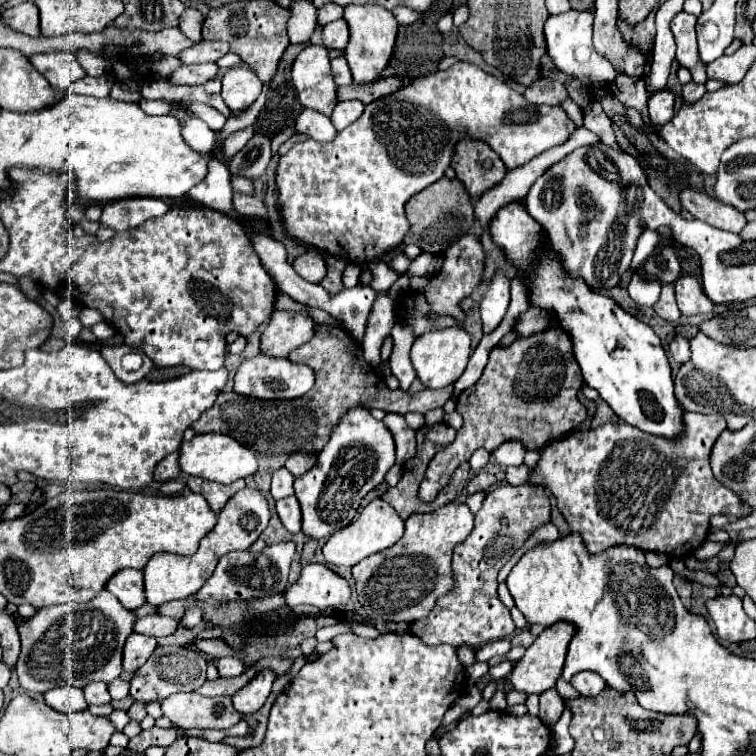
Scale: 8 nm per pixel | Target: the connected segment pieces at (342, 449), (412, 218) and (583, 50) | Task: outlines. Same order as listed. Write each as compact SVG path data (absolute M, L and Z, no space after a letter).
M360 406L350 410L318 454L316 466L294 480L296 498L302 506L304 534L312 538L328 538L336 530L348 526L358 512L362 498L384 480L394 464L394 438L384 422L372 418L370 412Z
M440 178L438 182L430 184L426 190L414 194L410 202L406 202L406 216L410 222L410 230L404 238L406 244L416 244L422 252L440 254L446 246L456 242L460 236L468 234L474 222L474 202L462 182L458 178L448 180Z
M568 10L558 16L550 16L544 24L544 38L546 38L546 54L550 56L556 70L566 76L574 76L576 80L584 82L592 88L606 88L614 82L618 74L614 74L614 66L602 58L592 46L592 22L594 14L590 10Z

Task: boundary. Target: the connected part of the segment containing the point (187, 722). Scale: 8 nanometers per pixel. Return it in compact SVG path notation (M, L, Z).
M172 694L160 702L162 714L178 728L216 728L224 730L234 726L242 716L234 710L228 696L202 696L202 694Z

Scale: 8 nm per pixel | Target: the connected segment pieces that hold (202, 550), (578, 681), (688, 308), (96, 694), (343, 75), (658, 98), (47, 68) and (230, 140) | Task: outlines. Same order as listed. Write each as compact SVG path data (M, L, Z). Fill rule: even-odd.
M242 488L236 492L228 504L222 508L218 514L218 524L210 534L206 534L196 550L196 554L190 556L176 556L176 554L154 554L150 562L144 568L144 586L146 586L146 602L160 606L168 600L178 600L178 598L188 598L196 594L204 582L212 576L218 560L232 552L232 550L246 550L250 548L258 536L264 532L270 520L270 510L264 494L260 490L252 488Z
M578 672L574 674L570 684L576 688L580 696L596 696L602 692L602 688L606 688L604 680L594 672Z
M680 276L676 282L676 300L682 316L708 314L714 308L714 302L704 294L702 284L694 276Z
M92 682L84 688L84 696L88 704L108 704L110 702L110 694L108 694L108 686L104 682Z
M344 56L332 58L332 76L338 86L352 84L352 74L350 74L350 68L348 68L348 62Z
M656 92L648 100L648 112L654 124L666 124L674 116L674 94Z
M56 50L50 54L38 54L30 58L32 66L50 82L50 86L58 92L70 90L70 86L84 78L84 68L76 62L76 56L66 50Z
M256 122L251 126L231 134L224 142L223 155L226 159L231 159L247 144L248 140L254 135Z

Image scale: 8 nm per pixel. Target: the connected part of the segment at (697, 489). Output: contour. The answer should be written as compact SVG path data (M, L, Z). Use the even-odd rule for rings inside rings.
M684 412L682 414L682 422L686 426L686 430L682 430L682 438L658 438L654 434L646 434L626 422L604 422L600 424L598 428L592 428L592 430L576 430L572 432L570 436L566 438L560 438L560 440L554 440L550 442L544 450L542 450L542 458L538 462L538 466L534 468L534 474L530 478L532 484L540 484L540 486L546 486L558 500L558 508L564 516L564 520L568 522L570 526L570 532L578 532L586 544L586 550L590 554L600 554L604 550L608 550L610 546L634 546L634 548L640 548L644 552L658 552L658 554L666 554L670 560L674 558L686 558L686 556L692 556L704 542L706 542L706 536L708 536L708 530L710 530L710 518L714 514L724 514L724 516L730 516L730 518L744 518L746 514L752 514L752 508L746 506L746 502L742 502L730 488L722 486L722 482L718 482L710 470L710 450L716 442L716 438L720 436L720 432L726 428L726 422L720 414L700 414L700 412Z

